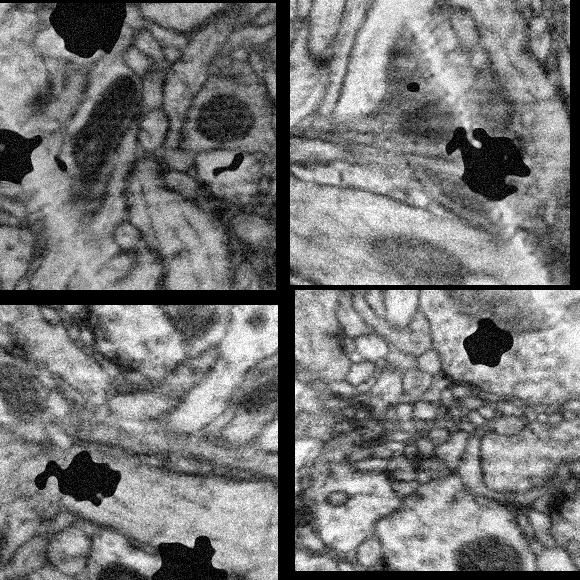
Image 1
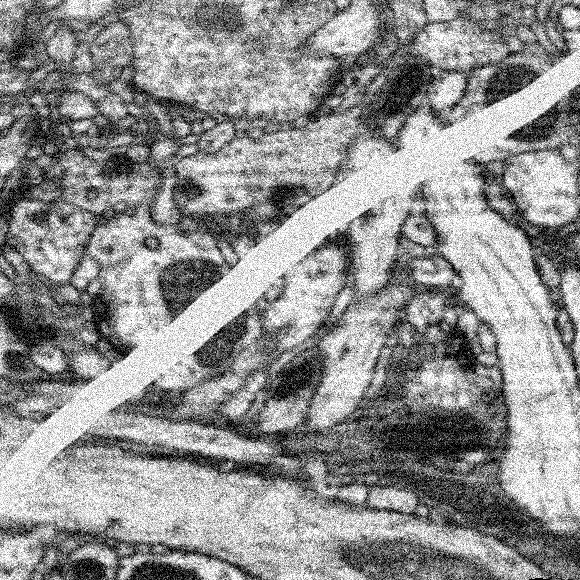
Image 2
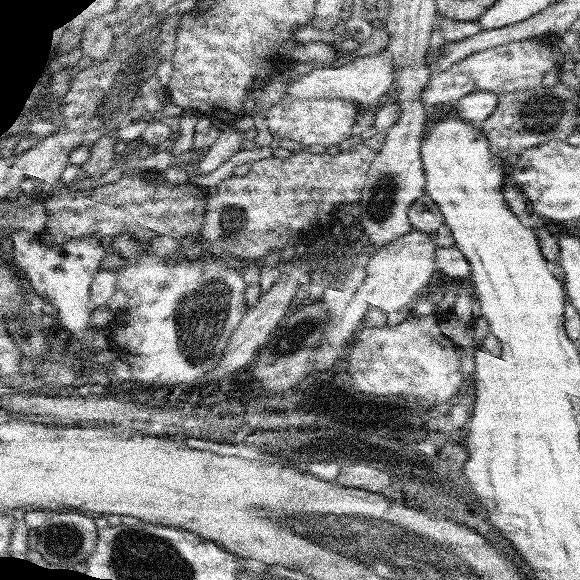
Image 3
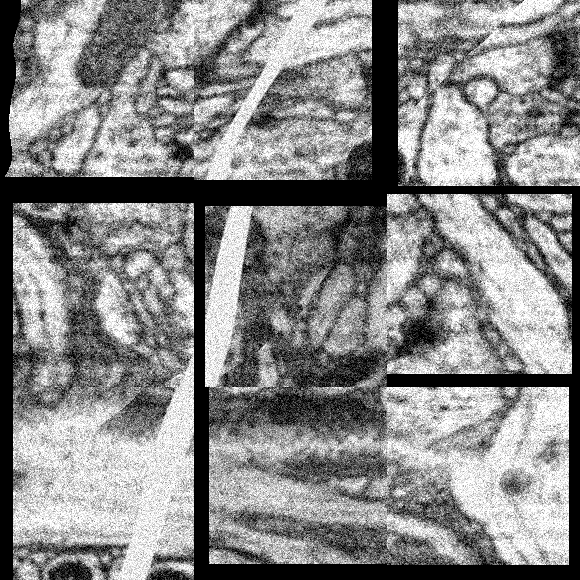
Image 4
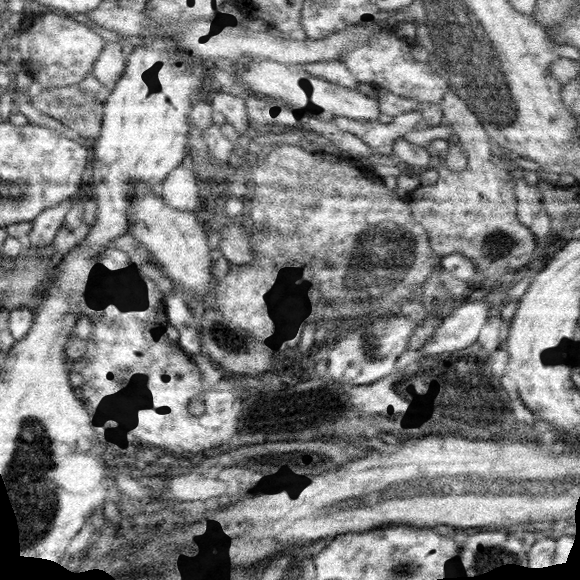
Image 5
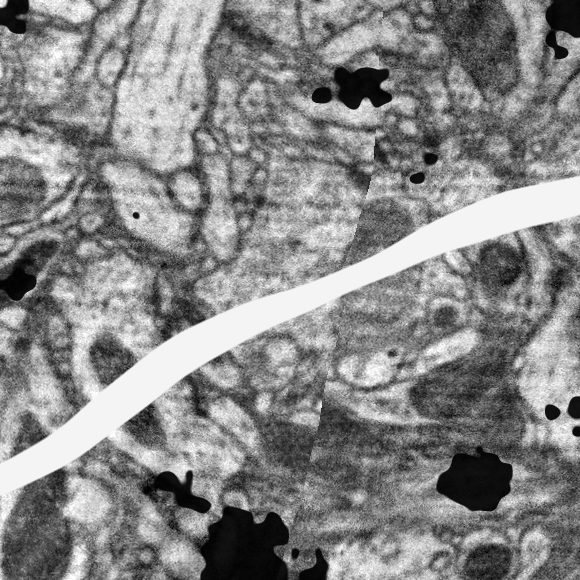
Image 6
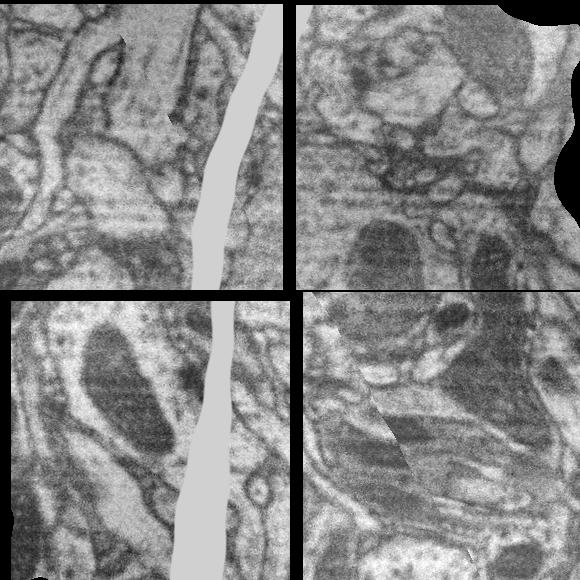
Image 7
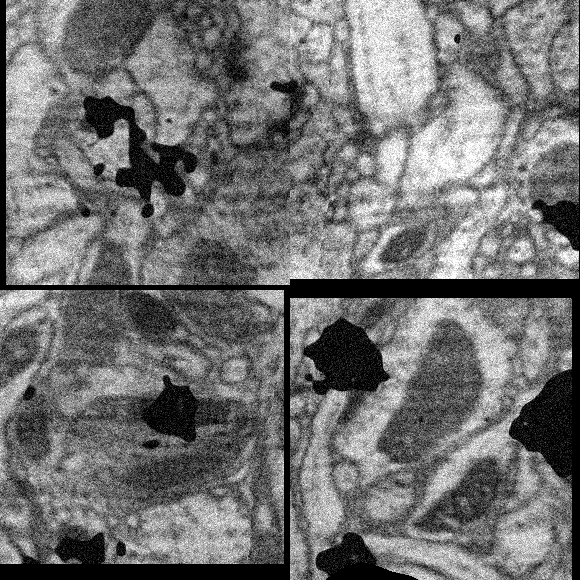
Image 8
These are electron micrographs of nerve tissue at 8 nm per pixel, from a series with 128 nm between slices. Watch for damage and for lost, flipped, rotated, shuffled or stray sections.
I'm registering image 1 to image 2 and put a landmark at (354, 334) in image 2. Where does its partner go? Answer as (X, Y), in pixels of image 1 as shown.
(322, 25)

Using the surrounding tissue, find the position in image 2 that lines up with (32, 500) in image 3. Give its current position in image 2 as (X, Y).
(53, 532)

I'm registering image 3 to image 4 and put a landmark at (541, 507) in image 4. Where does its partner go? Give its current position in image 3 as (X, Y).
(557, 523)

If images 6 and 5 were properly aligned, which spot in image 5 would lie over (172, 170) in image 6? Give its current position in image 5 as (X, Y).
(168, 156)

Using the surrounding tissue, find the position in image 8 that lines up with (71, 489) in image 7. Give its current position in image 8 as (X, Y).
(508, 487)

